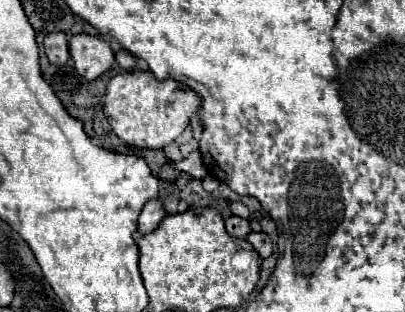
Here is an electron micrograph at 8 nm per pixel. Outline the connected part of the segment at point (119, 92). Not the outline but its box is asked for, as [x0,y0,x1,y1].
[103,70,199,150]

